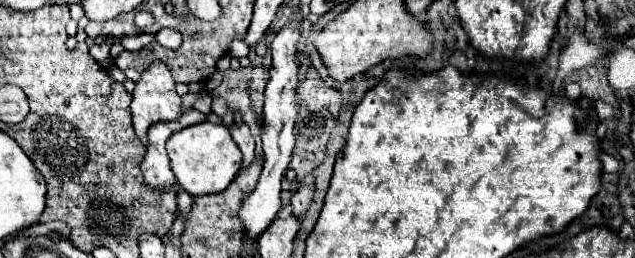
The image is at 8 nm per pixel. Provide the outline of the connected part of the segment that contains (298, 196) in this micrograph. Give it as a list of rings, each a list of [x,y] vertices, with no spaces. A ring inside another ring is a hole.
[[[302,184],[294,196],[292,196],[292,214],[294,218],[304,218],[304,214],[308,212],[310,204],[312,204],[312,196],[314,196],[314,186],[308,186],[308,184]]]

